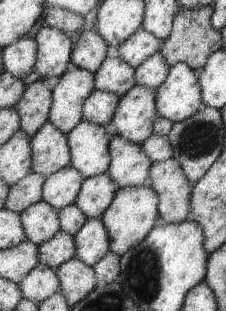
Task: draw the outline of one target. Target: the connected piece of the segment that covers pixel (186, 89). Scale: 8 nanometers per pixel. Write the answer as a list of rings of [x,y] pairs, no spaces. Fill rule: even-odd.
[[[180,62],[172,66],[166,81],[156,90],[159,115],[173,122],[183,122],[196,115],[205,105],[199,77],[200,71],[193,70],[188,63]]]

